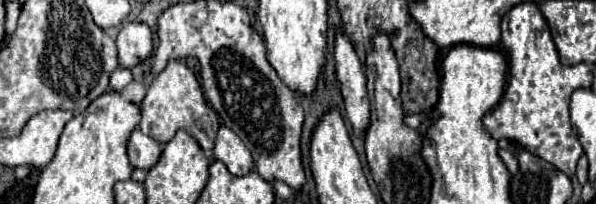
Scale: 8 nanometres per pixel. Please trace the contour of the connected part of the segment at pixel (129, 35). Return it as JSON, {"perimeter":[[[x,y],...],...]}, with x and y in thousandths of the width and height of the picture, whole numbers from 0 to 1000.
{"perimeter":[[[230,103],[210,113],[193,211],[196,211],[200,319],[216,338],[230,309],[240,309],[253,270],[253,240],[257,240],[253,142],[243,113],[230,113]]]}

